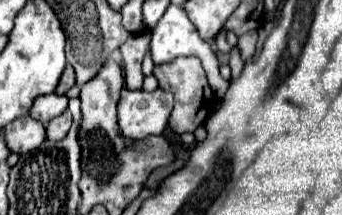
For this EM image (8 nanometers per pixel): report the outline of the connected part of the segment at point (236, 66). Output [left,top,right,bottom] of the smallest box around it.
[229,49,243,81]

